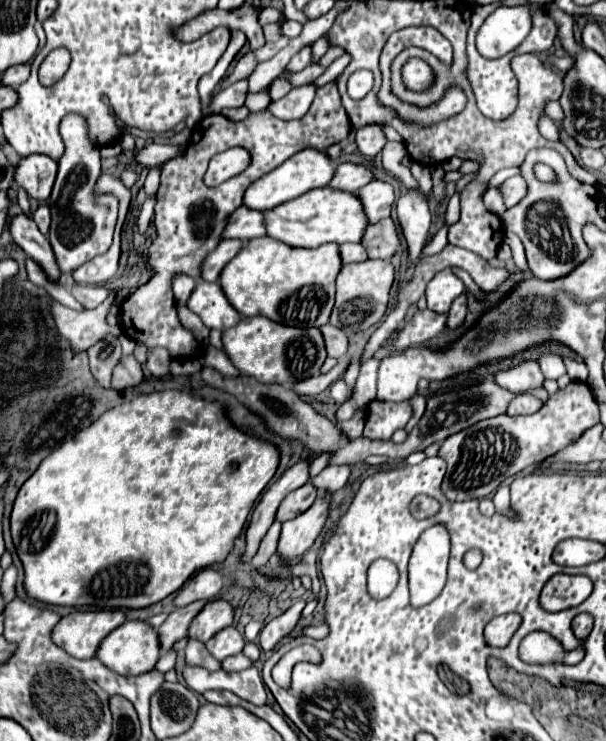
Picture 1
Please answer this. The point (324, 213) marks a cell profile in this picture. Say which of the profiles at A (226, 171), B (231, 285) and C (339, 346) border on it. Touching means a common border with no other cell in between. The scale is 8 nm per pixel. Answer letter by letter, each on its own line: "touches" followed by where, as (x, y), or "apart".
A: apart
B: touches (300, 246)
C: apart

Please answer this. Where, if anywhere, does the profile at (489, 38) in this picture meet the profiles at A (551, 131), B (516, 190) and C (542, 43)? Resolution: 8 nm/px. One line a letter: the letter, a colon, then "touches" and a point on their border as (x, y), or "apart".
A: apart
B: apart
C: touches (528, 32)

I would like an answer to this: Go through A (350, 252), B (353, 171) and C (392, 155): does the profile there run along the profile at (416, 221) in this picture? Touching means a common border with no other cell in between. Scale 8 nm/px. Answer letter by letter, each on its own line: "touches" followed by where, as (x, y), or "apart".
A: apart
B: apart
C: touches (417, 192)

